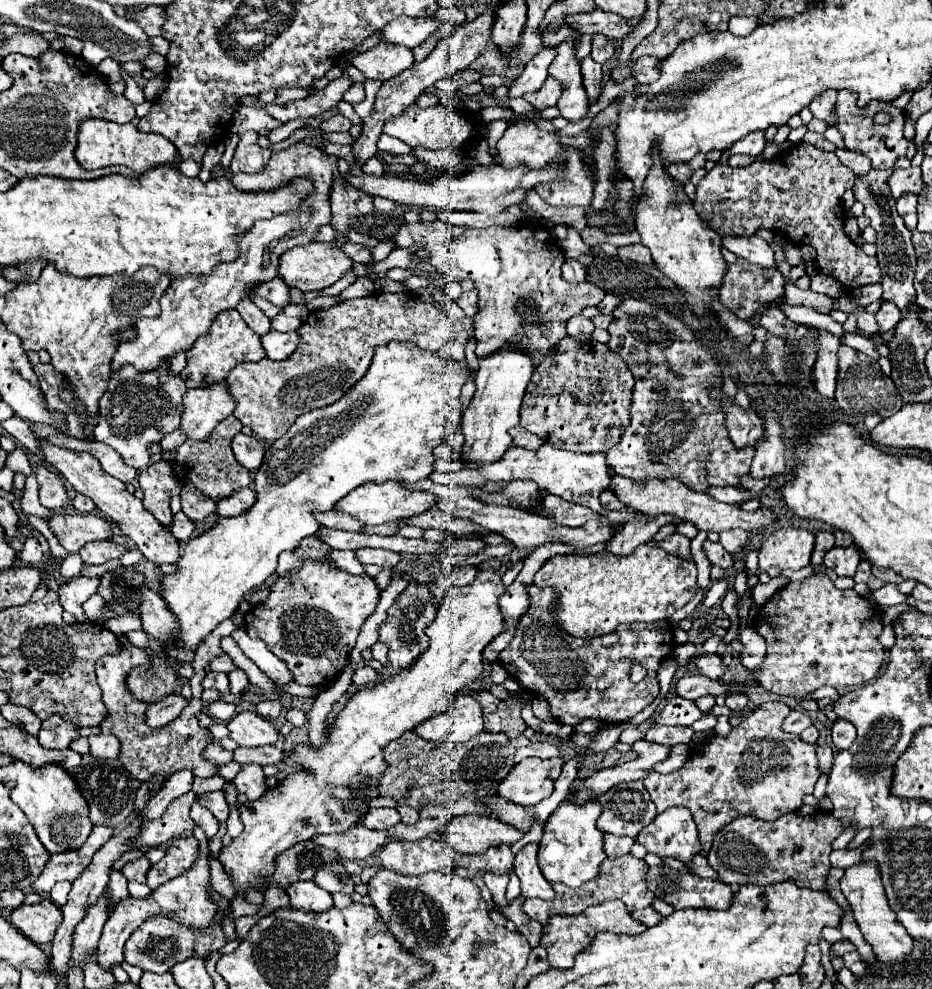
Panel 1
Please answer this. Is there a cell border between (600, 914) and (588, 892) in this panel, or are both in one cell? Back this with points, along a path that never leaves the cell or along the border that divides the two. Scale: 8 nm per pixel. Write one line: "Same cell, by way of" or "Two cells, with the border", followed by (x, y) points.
Two cells, with the border (544, 926), (549, 924), (553, 915), (581, 914), (581, 911), (589, 907), (617, 899), (625, 903), (626, 910), (629, 910), (632, 914)

